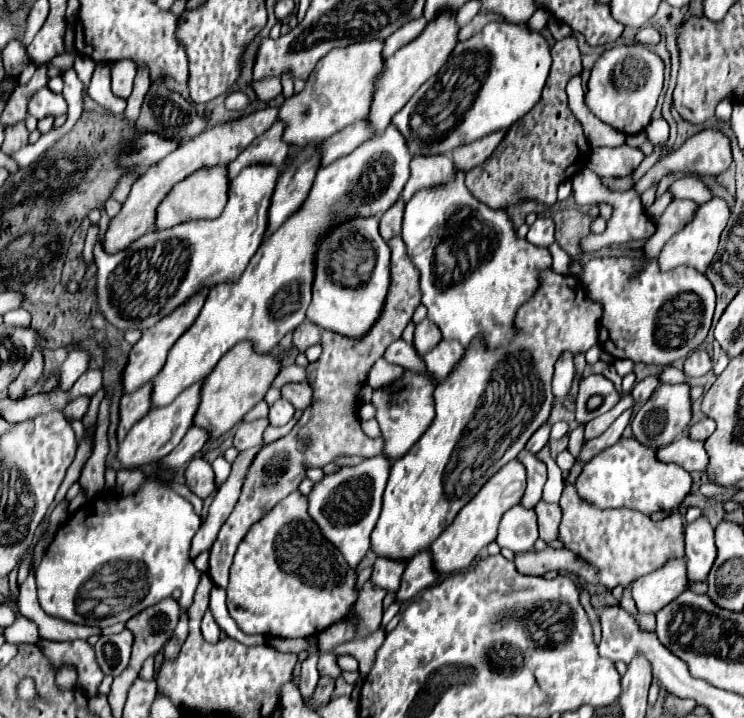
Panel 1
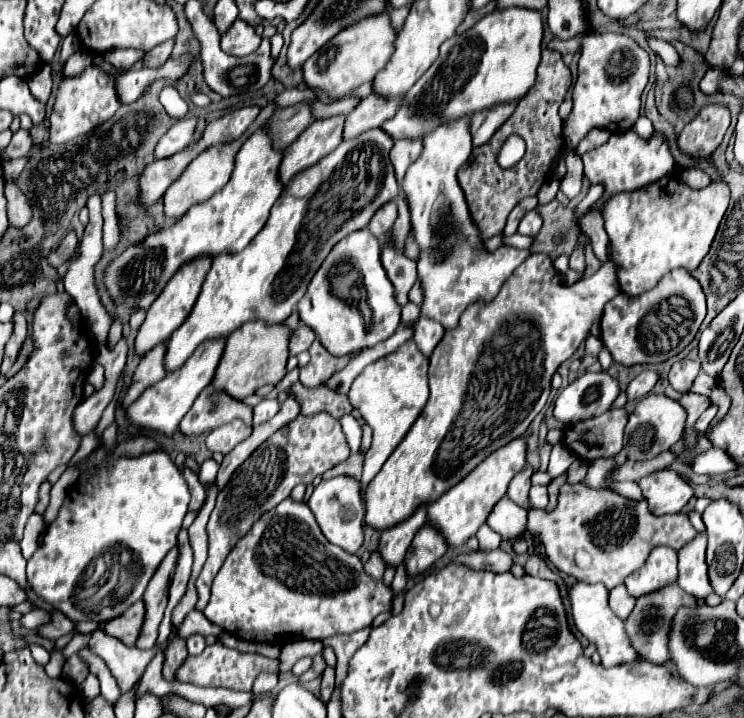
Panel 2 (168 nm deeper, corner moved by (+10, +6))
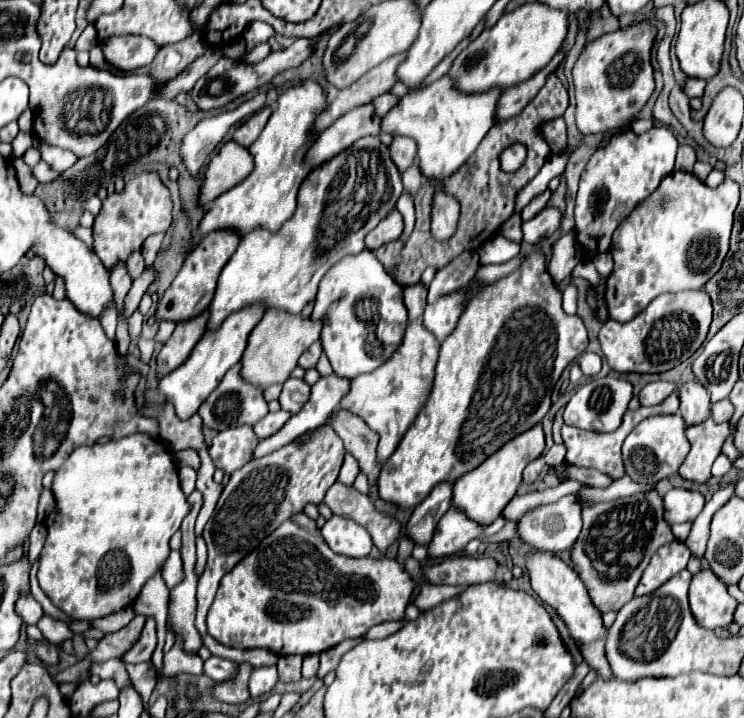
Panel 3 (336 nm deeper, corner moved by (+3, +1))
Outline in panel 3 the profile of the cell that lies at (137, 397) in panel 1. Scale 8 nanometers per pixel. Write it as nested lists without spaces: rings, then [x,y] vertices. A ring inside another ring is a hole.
[[[205,309],[201,315],[181,321],[171,339],[163,345],[159,357],[157,357],[157,375],[165,377],[173,369],[177,369],[191,353],[191,349],[197,345],[197,341],[205,333],[205,323],[209,321],[209,309]]]

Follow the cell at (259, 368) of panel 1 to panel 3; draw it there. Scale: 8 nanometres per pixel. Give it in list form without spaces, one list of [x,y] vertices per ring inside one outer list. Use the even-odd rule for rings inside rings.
[[[269,309],[249,335],[247,349],[241,357],[243,379],[263,389],[273,383],[285,383],[291,371],[297,367],[297,359],[301,357],[301,353],[309,349],[309,345],[315,343],[319,337],[321,337],[321,321],[311,321],[303,319],[301,315],[281,313],[281,309]]]

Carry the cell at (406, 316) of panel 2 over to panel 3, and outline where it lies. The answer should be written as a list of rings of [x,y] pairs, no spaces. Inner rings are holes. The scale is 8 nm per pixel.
[[[409,285],[403,289],[403,299],[405,299],[405,307],[409,311],[409,319],[415,319],[423,313],[425,305],[427,305],[427,285]]]

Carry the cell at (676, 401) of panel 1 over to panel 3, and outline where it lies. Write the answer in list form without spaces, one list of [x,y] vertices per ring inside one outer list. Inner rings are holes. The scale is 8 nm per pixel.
[[[657,415],[641,421],[623,443],[623,463],[625,473],[635,483],[655,485],[657,481],[671,477],[681,467],[689,453],[689,441],[685,437],[685,421],[679,415]]]

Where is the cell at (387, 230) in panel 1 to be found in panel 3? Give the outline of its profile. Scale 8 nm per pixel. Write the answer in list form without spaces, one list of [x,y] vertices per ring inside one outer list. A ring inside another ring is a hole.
[[[393,209],[393,213],[389,213],[389,217],[381,219],[381,223],[365,237],[365,247],[375,251],[381,245],[399,239],[403,233],[403,217],[397,209]]]

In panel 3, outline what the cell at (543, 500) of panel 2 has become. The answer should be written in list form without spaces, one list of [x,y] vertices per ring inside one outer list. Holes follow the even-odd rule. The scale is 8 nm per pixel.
[[[567,481],[567,483],[561,483],[557,485],[555,489],[545,489],[545,491],[533,491],[533,493],[527,493],[527,495],[515,495],[509,505],[503,509],[503,517],[507,521],[513,521],[513,519],[519,519],[521,515],[525,515],[529,509],[537,507],[537,505],[543,505],[543,503],[549,503],[549,501],[559,501],[563,495],[567,493],[577,493],[583,485],[577,481]]]

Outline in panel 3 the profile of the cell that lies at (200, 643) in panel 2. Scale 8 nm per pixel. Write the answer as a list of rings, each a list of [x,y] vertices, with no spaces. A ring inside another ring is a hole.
[[[209,657],[205,661],[205,675],[211,677],[215,683],[231,681],[237,675],[237,663],[221,657]]]

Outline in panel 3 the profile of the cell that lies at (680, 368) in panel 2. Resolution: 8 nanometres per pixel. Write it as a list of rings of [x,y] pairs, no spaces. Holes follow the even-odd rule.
[[[689,381],[679,389],[679,415],[683,417],[687,427],[701,425],[711,415],[711,401],[709,393],[697,385],[697,381]]]

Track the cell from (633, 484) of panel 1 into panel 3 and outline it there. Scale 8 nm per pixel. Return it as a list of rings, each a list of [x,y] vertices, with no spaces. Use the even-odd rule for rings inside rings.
[[[671,489],[665,493],[663,503],[665,503],[665,521],[673,525],[673,523],[687,523],[687,521],[693,523],[705,505],[705,499],[697,491]]]

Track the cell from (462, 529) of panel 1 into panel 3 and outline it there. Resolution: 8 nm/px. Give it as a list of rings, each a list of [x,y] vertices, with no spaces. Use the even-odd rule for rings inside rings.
[[[535,425],[533,429],[529,429],[529,433],[521,433],[517,441],[509,441],[509,445],[501,449],[501,453],[493,453],[493,457],[489,457],[485,465],[479,465],[477,469],[473,469],[473,473],[465,473],[465,477],[459,477],[453,487],[453,505],[465,509],[469,519],[475,523],[481,525],[493,523],[517,493],[525,465],[543,451],[545,451],[545,433],[541,425]]]

